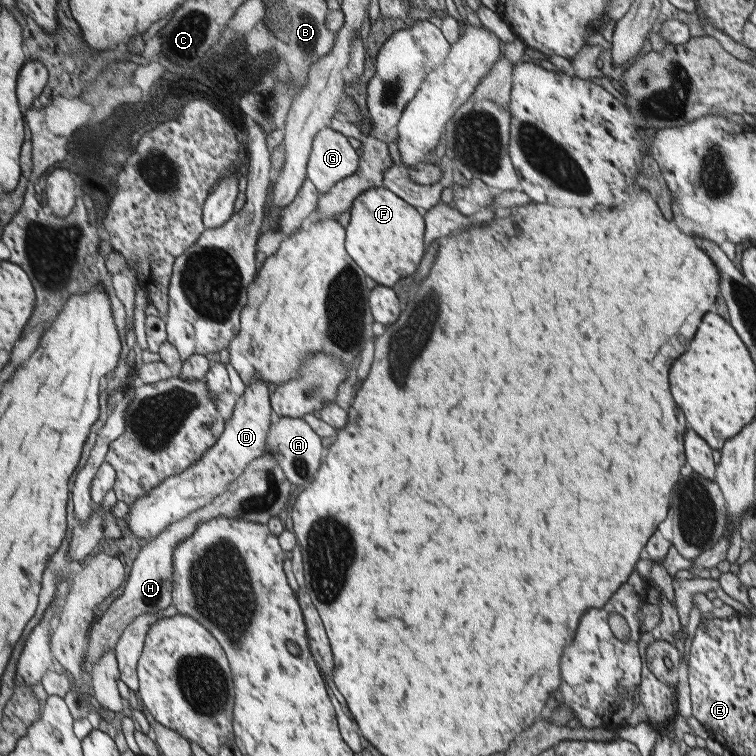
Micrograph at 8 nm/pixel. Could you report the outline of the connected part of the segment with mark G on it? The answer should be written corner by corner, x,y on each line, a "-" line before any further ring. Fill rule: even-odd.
327,126
314,137
307,178
325,194
337,182
357,172
359,155
359,151
348,144
348,137

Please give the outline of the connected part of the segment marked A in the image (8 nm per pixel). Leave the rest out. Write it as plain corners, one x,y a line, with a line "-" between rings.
274,416
272,429
269,431
267,451
281,463
286,478
298,484
308,486
315,481
321,460
326,452
322,446
322,437
303,419

